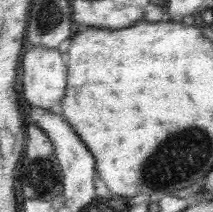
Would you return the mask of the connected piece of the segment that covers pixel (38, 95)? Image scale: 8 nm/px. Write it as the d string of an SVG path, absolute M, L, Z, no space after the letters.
M30 46L29 50L24 52L23 72L22 94L30 105L33 108L46 108L56 114L63 114L71 73L66 55L60 50L50 50L48 46Z

